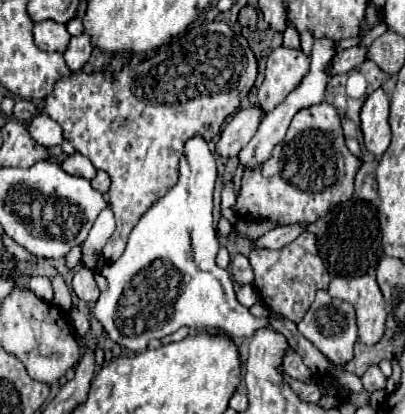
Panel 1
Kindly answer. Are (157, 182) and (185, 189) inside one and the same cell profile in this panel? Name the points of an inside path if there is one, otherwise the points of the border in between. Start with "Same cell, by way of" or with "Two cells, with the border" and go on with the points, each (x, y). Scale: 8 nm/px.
Two cells, with the border (140, 218), (162, 196), (165, 196), (175, 183), (178, 183), (179, 161), (183, 156), (184, 148)

